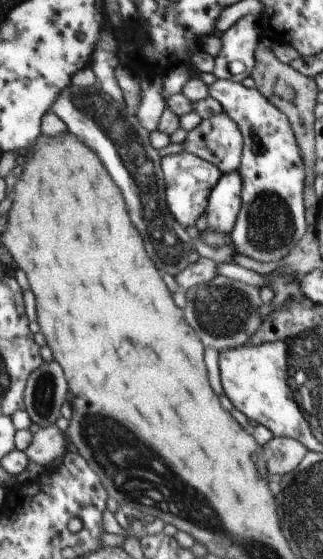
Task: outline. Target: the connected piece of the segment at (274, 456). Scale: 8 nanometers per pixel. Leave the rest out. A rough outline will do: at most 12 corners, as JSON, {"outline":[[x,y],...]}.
{"outline":[[272,436],[263,447],[267,468],[280,476],[305,458],[306,445]]}

